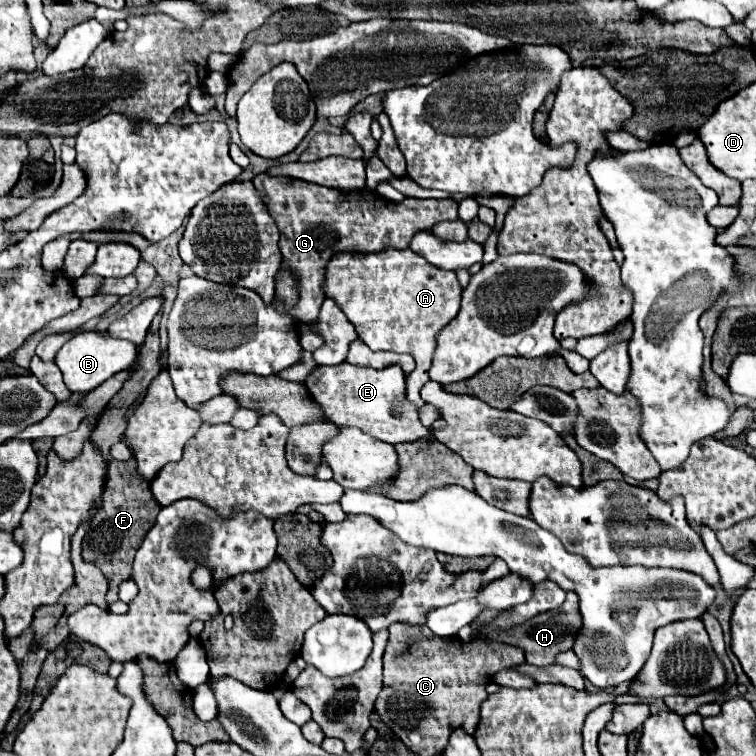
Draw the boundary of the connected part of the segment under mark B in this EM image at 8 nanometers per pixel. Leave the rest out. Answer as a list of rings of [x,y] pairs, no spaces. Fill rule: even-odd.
[[[87,331],[73,335],[55,355],[55,363],[61,369],[65,385],[69,387],[71,393],[87,393],[99,387],[115,373],[129,369],[135,359],[137,359],[137,345],[123,339],[113,339],[101,331]]]

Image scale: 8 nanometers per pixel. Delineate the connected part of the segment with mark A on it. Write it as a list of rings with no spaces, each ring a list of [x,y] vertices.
[[[385,249],[383,253],[369,253],[367,257],[351,257],[351,253],[339,253],[339,257],[333,257],[327,265],[327,279],[323,289],[327,297],[335,297],[335,301],[339,301],[339,307],[355,325],[359,339],[363,339],[369,345],[369,349],[411,353],[415,357],[417,367],[415,373],[411,373],[411,383],[407,385],[407,399],[415,407],[423,407],[425,401],[421,399],[419,391],[423,383],[429,381],[427,371],[431,367],[435,335],[459,313],[461,291],[455,273],[435,269],[431,263],[423,261],[423,257],[411,253],[409,249]]]

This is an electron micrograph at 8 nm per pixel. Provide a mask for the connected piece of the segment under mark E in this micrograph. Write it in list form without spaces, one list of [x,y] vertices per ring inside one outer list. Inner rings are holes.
[[[351,363],[315,367],[307,375],[305,387],[321,405],[323,413],[327,413],[327,419],[335,425],[359,427],[363,433],[391,445],[417,441],[429,433],[429,429],[419,421],[417,409],[405,399],[405,375],[399,365],[387,367],[383,371]]]

